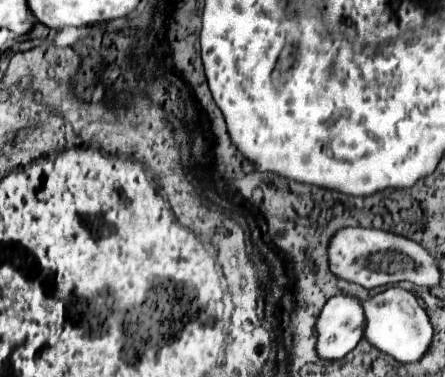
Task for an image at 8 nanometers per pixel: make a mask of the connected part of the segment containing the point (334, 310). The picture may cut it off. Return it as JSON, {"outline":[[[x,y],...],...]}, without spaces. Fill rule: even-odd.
{"outline":[[[356,297],[328,299],[316,319],[316,355],[324,361],[342,359],[362,339],[360,329],[364,329],[364,315]]]}

